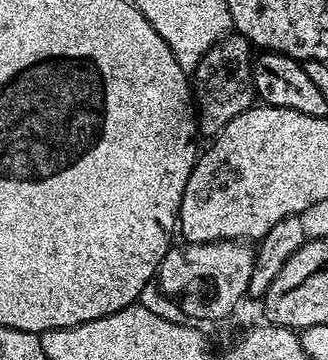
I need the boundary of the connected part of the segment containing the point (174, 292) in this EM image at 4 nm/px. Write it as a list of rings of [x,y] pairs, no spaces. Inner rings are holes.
[[[216,240],[210,244],[186,243],[185,248],[177,247],[170,247],[169,253],[157,269],[155,280],[156,283],[161,283],[162,290],[181,307],[181,312],[185,315],[182,317],[193,322],[201,322],[197,320],[221,320],[224,316],[231,315],[236,310],[237,303],[241,299],[245,300],[249,291],[254,249],[248,243],[239,240]]]

